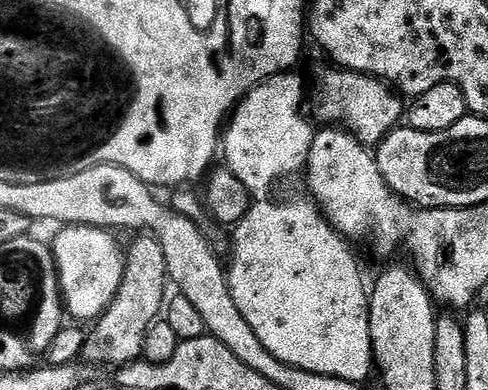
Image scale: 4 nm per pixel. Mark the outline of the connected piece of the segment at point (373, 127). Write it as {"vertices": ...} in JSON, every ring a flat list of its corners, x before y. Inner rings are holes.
{"vertices":[[328,67,311,77,311,117,318,126,337,127,349,130,364,145,376,147,403,121,402,98,386,82,368,77,366,73,352,73,350,69]]}

